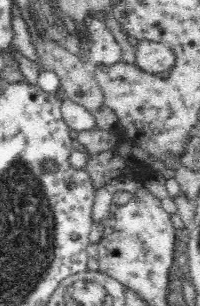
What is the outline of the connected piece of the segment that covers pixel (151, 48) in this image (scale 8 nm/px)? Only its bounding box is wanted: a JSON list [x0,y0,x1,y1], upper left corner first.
[136,41,174,73]

